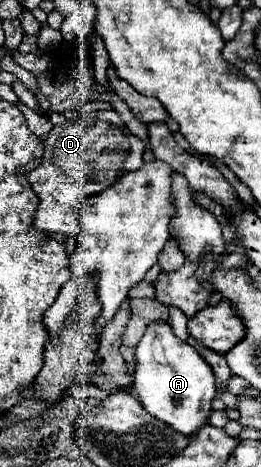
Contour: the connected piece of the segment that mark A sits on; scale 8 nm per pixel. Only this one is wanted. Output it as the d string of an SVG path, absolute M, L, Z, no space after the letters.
M150 322L142 340L136 346L136 368L134 368L134 392L146 412L174 430L192 436L198 426L206 424L210 414L210 402L216 396L216 380L212 368L204 358L180 340L170 322Z

